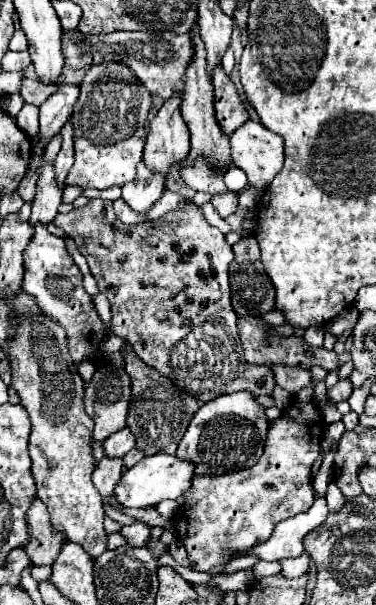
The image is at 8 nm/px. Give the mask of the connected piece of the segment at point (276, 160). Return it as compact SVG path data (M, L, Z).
M248 120L230 136L232 162L242 168L248 182L264 190L284 164L284 140L264 124Z

